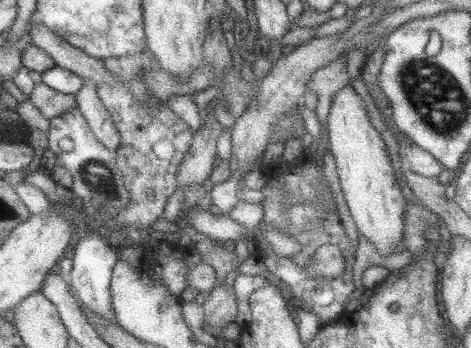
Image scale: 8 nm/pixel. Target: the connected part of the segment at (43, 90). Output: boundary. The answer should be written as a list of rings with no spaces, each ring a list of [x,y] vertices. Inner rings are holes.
[[[43,83],[35,84],[28,100],[48,120],[76,108],[73,95],[62,94]]]

